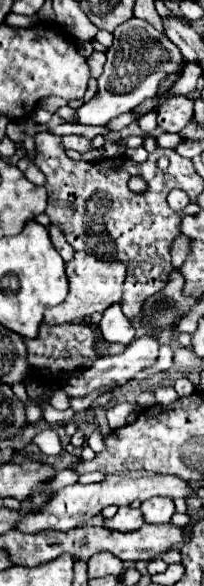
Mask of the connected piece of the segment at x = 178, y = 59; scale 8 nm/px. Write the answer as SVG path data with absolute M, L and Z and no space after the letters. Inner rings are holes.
M131 18L123 26L119 26L113 36L113 46L105 52L107 62L103 74L99 76L99 96L77 108L77 116L65 120L65 124L105 126L109 120L131 112L141 102L155 98L163 80L167 80L171 74L179 74L185 70L185 58L179 48L147 20Z

